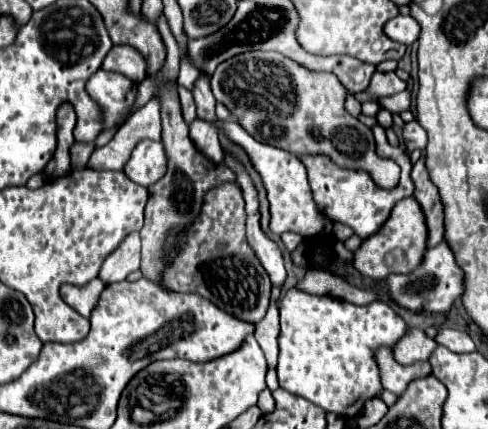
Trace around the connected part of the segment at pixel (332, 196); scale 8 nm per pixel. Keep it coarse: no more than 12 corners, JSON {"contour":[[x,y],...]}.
{"contour":[[373,127],[377,155],[401,165],[399,185],[379,189],[361,169],[327,155],[299,155],[317,209],[361,239],[411,197],[409,155]]}

